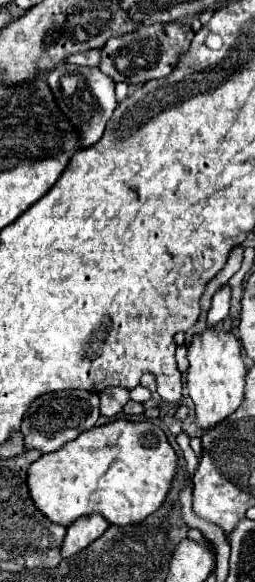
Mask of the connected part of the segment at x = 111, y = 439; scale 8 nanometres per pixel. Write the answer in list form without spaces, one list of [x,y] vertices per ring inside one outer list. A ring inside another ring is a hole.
[[[116,418],[108,424],[94,426],[92,430],[82,432],[82,436],[78,436],[58,452],[42,454],[34,464],[30,464],[28,484],[34,504],[38,504],[40,512],[44,512],[44,516],[48,516],[52,522],[68,526],[80,516],[102,514],[110,524],[130,526],[142,522],[162,506],[166,494],[172,488],[176,468],[178,456],[160,426],[148,420],[134,422],[126,418]]]

